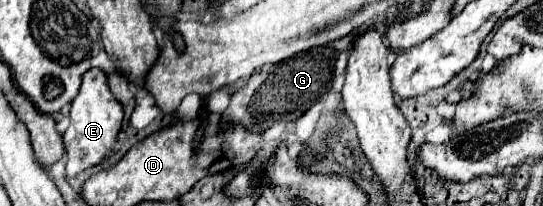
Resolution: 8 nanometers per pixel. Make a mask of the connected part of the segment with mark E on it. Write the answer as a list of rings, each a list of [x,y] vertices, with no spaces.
[[[99,67],[89,69],[83,75],[79,95],[71,103],[71,125],[67,127],[63,135],[67,143],[67,153],[69,153],[67,165],[65,165],[67,177],[75,177],[83,169],[101,163],[109,155],[117,139],[117,133],[121,131],[121,121],[123,121],[123,107],[113,97],[113,93],[107,89],[107,73]]]

